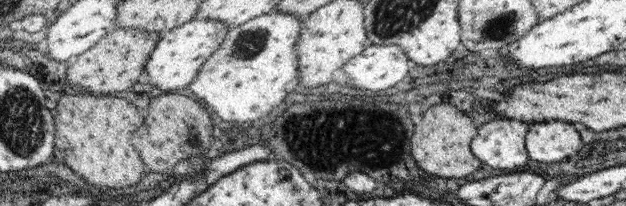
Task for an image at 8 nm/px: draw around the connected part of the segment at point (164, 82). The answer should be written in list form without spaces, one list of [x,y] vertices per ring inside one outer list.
[[[194,18],[187,24],[162,34],[156,41],[155,49],[150,53],[143,68],[148,84],[152,88],[158,88],[158,90],[164,90],[168,93],[189,86],[191,80],[196,76],[197,70],[208,56],[218,48],[230,29],[228,25],[222,25],[216,21]]]

